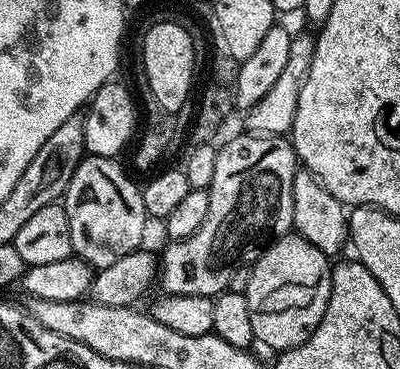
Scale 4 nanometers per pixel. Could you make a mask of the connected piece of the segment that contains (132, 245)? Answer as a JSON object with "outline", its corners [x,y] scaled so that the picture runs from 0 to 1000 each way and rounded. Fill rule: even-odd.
{"outline":[[[210,423],[163,528],[168,618],[178,629],[178,675],[235,726],[285,715],[295,699],[345,680],[360,661],[358,621],[368,612],[373,564],[358,550],[350,507],[275,428]]]}

